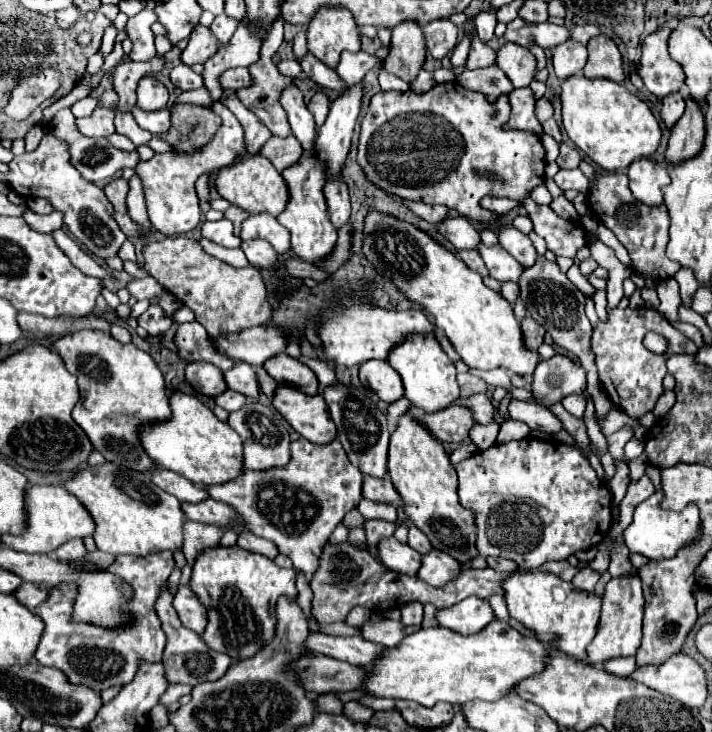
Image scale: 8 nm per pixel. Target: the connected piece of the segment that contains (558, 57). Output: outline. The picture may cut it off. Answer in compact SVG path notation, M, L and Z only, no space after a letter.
M568 39L566 43L554 47L552 51L552 63L554 63L554 71L558 75L558 79L568 79L570 75L582 73L584 65L588 59L588 51L584 45Z

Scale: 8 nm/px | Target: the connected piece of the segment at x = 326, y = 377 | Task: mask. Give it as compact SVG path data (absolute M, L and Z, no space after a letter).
M301 355L298 360L301 363L308 365L308 367L314 371L319 381L320 391L321 384L324 386L329 386L335 382L335 373L325 362L319 361L319 359L312 359L304 355Z

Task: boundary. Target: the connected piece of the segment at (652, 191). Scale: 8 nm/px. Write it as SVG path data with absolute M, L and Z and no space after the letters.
M642 157L630 165L628 177L630 177L630 191L638 201L646 203L648 207L658 207L664 203L662 187L670 183L666 165Z

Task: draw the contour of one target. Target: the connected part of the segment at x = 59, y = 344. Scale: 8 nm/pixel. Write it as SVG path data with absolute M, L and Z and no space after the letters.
M82 329L68 337L62 337L54 343L54 347L60 353L60 357L64 359L66 369L78 377L80 401L76 403L76 407L72 411L72 419L84 429L84 433L88 435L94 449L100 451L106 461L114 461L122 467L136 469L142 473L150 473L156 463L146 455L146 451L140 443L140 429L146 425L152 425L152 423L168 421L172 415L166 383L164 383L164 377L162 377L160 369L156 367L154 359L132 343L122 345L110 333L92 331L92 329Z

